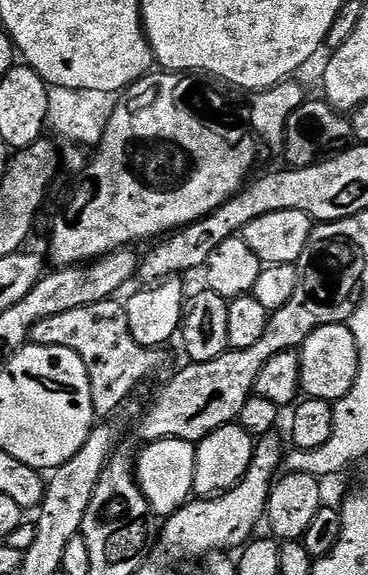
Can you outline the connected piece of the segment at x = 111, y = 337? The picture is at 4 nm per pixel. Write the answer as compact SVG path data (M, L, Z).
M109 299L103 303L70 310L42 319L30 331L29 341L36 345L64 346L80 355L92 386L92 406L98 418L110 418L114 411L157 369L168 367L172 356L167 349L148 349L132 337L125 305Z

